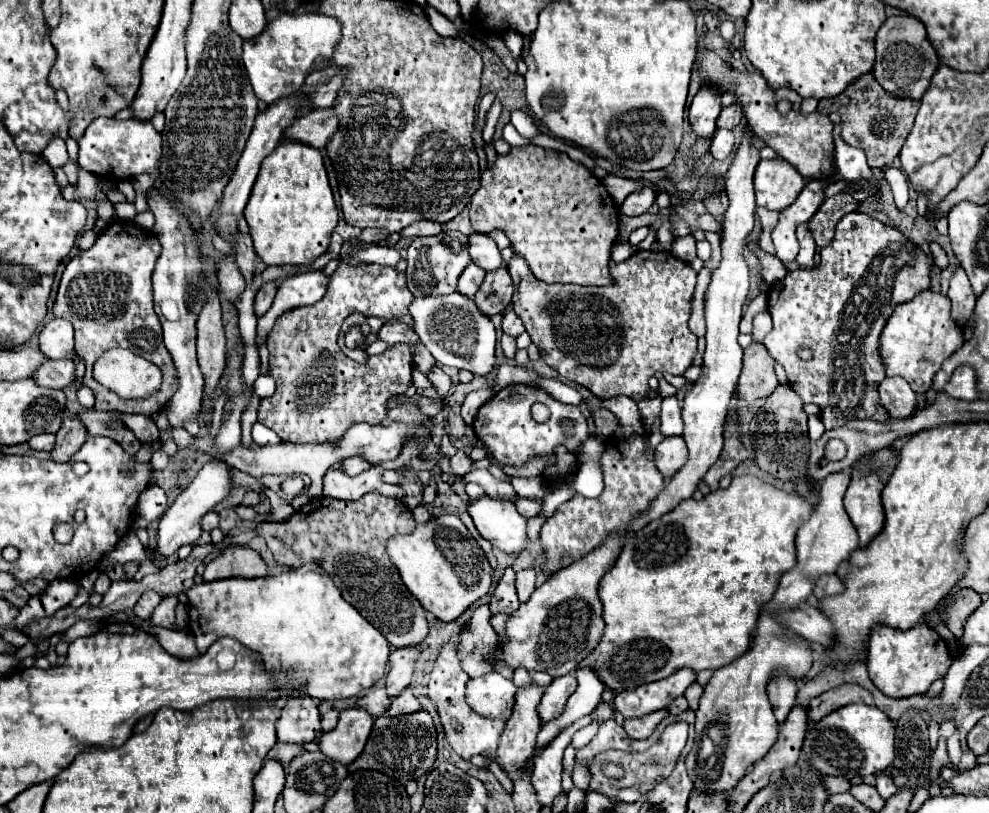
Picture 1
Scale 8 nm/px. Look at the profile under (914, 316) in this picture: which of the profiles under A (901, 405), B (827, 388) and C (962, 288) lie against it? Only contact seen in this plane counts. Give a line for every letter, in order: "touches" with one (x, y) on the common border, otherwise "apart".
A: touches (905, 381)
B: touches (885, 324)
C: touches (951, 312)

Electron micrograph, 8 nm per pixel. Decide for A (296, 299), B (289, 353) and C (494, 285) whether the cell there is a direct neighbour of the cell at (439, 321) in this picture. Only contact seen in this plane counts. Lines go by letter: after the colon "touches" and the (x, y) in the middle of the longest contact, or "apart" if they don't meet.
A: apart
B: touches (410, 313)
C: touches (479, 309)

